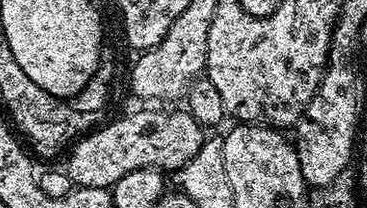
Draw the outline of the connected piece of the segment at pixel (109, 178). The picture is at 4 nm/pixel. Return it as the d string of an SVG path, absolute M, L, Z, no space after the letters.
M142 107L127 117L118 117L107 125L99 127L95 133L79 136L69 150L70 158L64 164L64 172L70 176L75 186L87 189L100 187L110 189L128 171L157 169L181 171L200 151L204 140L203 126L198 125L189 111L179 107L171 113L153 113L153 108Z

